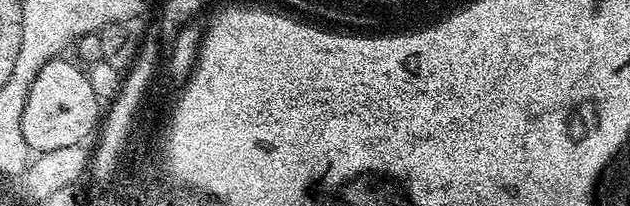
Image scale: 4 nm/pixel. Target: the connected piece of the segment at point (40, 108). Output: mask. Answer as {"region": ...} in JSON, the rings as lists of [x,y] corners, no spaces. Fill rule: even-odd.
{"region":[[[66,58],[49,60],[40,74],[36,74],[28,91],[22,116],[22,134],[27,146],[35,153],[81,145],[86,140],[85,136],[99,127],[100,101],[93,93],[89,75],[77,63],[74,64],[69,64]]]}

